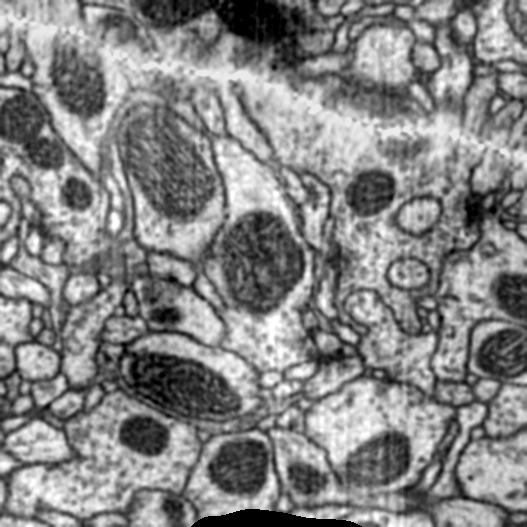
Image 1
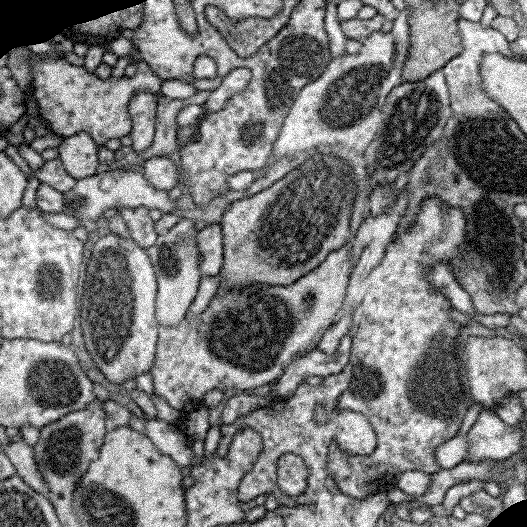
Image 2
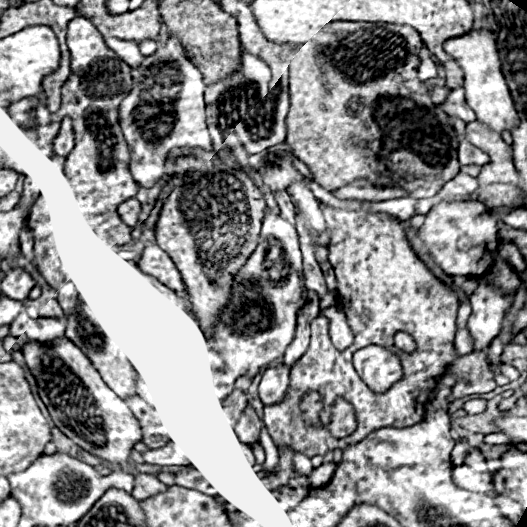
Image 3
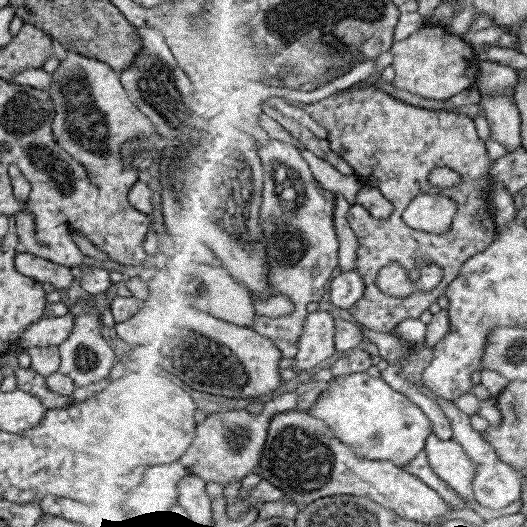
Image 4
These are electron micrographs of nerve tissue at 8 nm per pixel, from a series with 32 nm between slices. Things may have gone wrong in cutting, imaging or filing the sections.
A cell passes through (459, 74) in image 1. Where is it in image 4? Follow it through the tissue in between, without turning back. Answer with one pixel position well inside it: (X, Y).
(504, 122)

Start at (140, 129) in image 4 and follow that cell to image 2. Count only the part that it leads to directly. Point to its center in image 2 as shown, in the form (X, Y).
(344, 106)

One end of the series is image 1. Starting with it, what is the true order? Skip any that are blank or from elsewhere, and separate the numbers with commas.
1, 2, 3, 4

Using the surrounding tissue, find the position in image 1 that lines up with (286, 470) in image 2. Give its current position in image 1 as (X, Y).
(404, 279)

